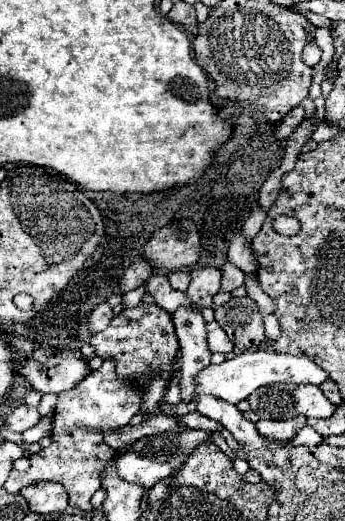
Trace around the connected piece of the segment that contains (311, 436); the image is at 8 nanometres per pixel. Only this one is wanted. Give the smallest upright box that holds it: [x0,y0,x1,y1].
[291,426,323,446]

